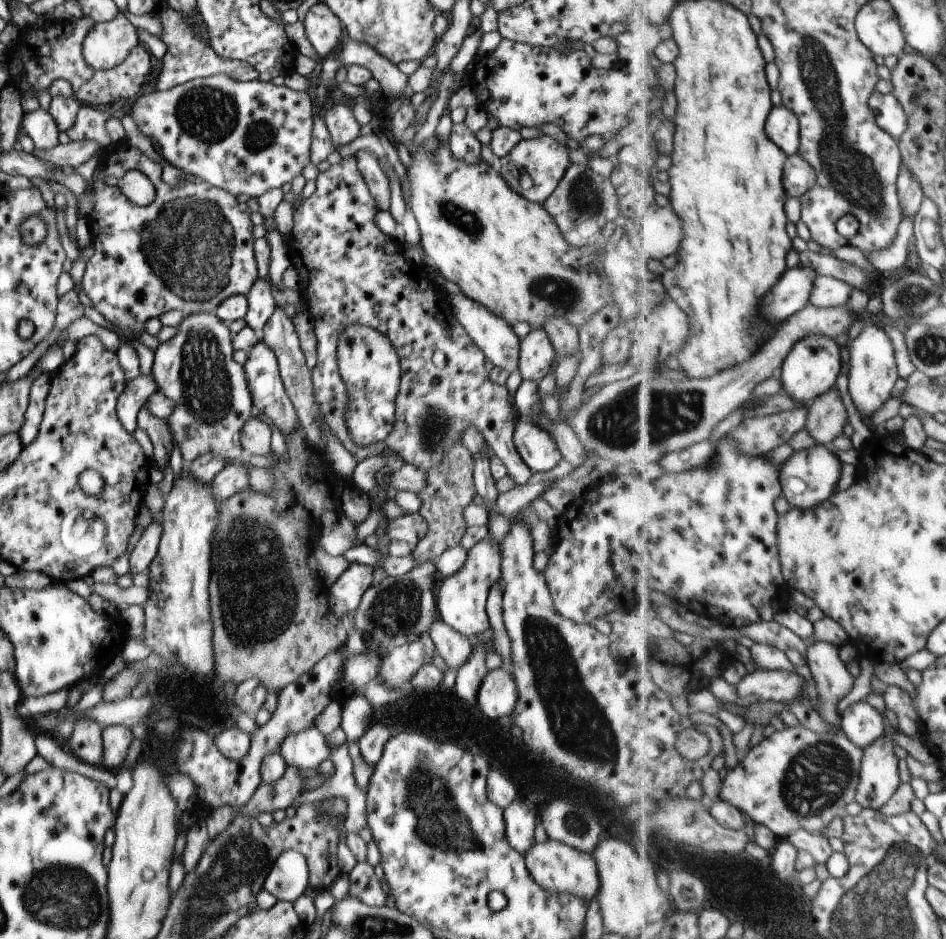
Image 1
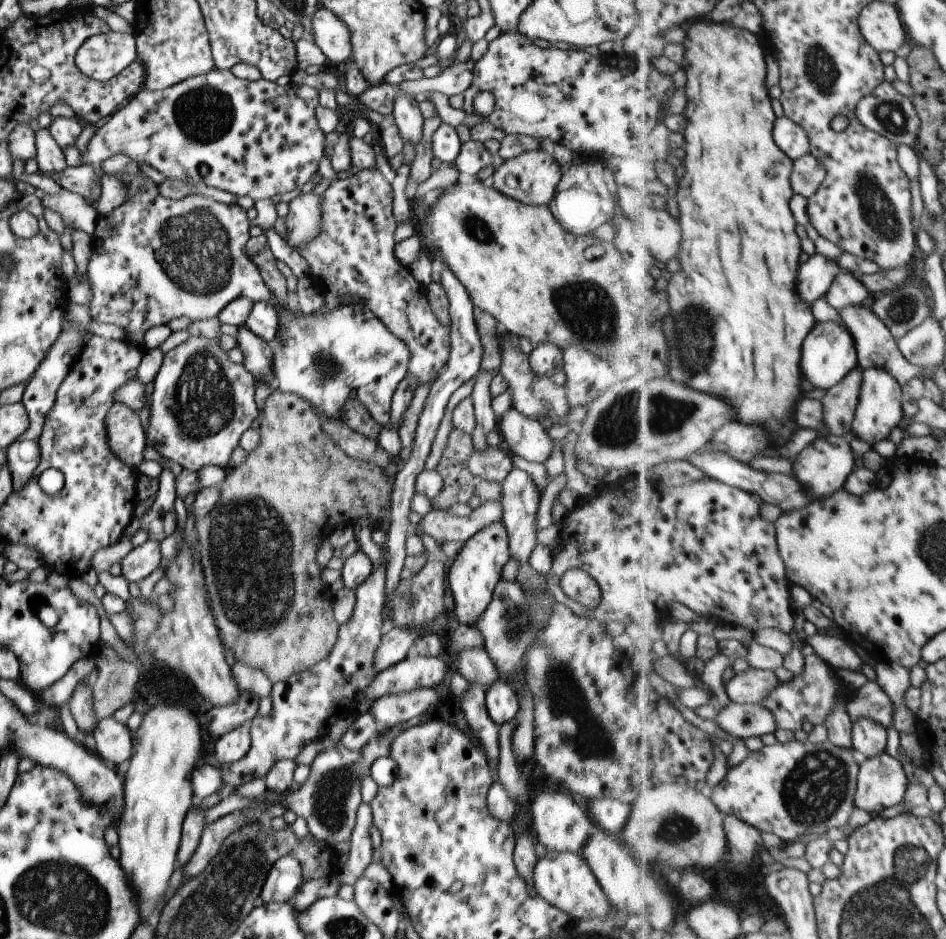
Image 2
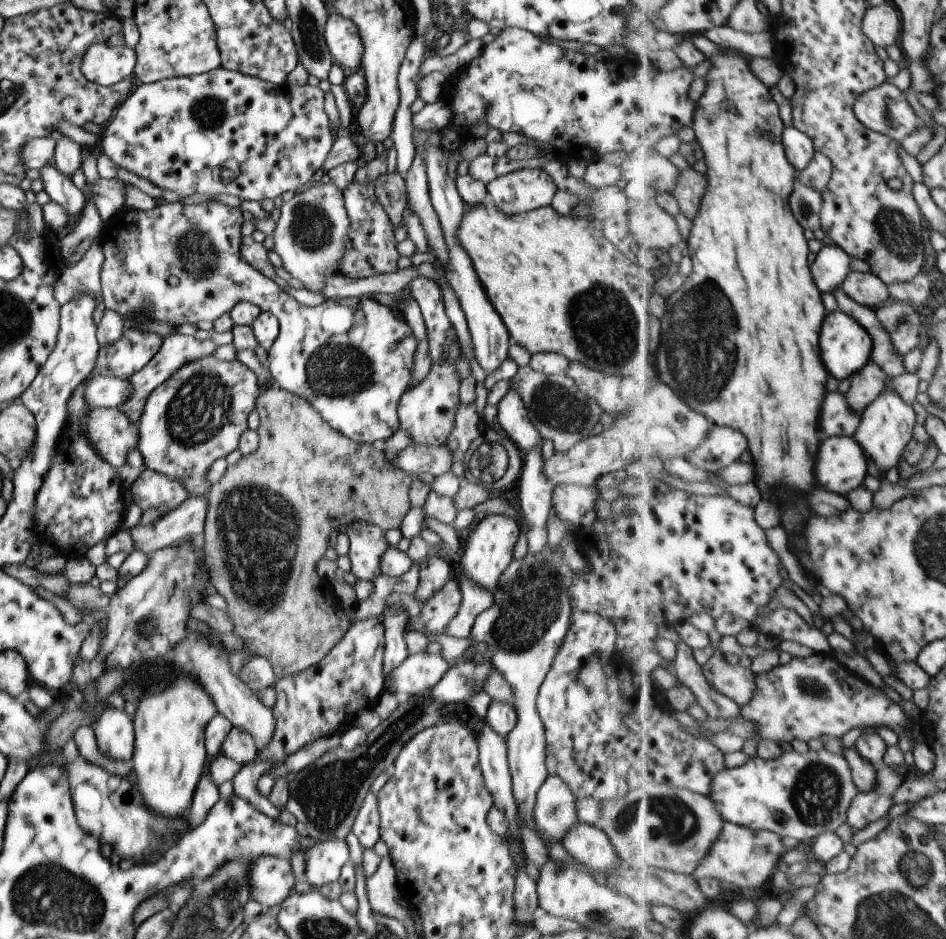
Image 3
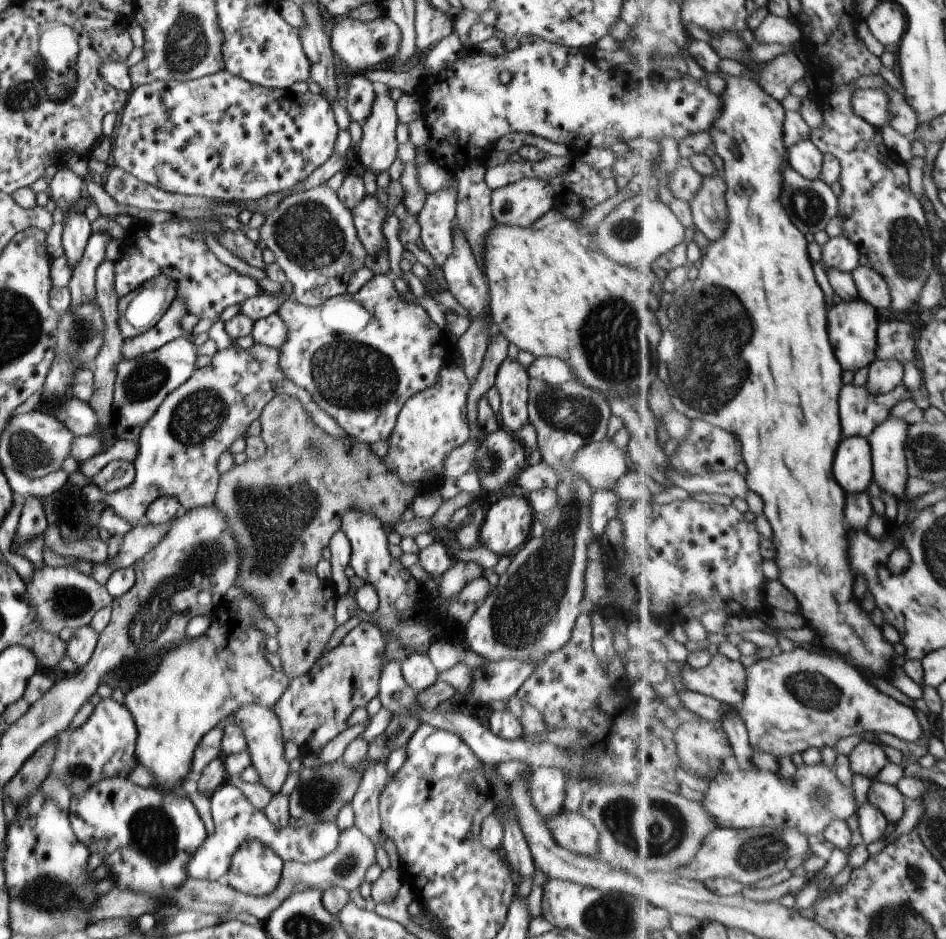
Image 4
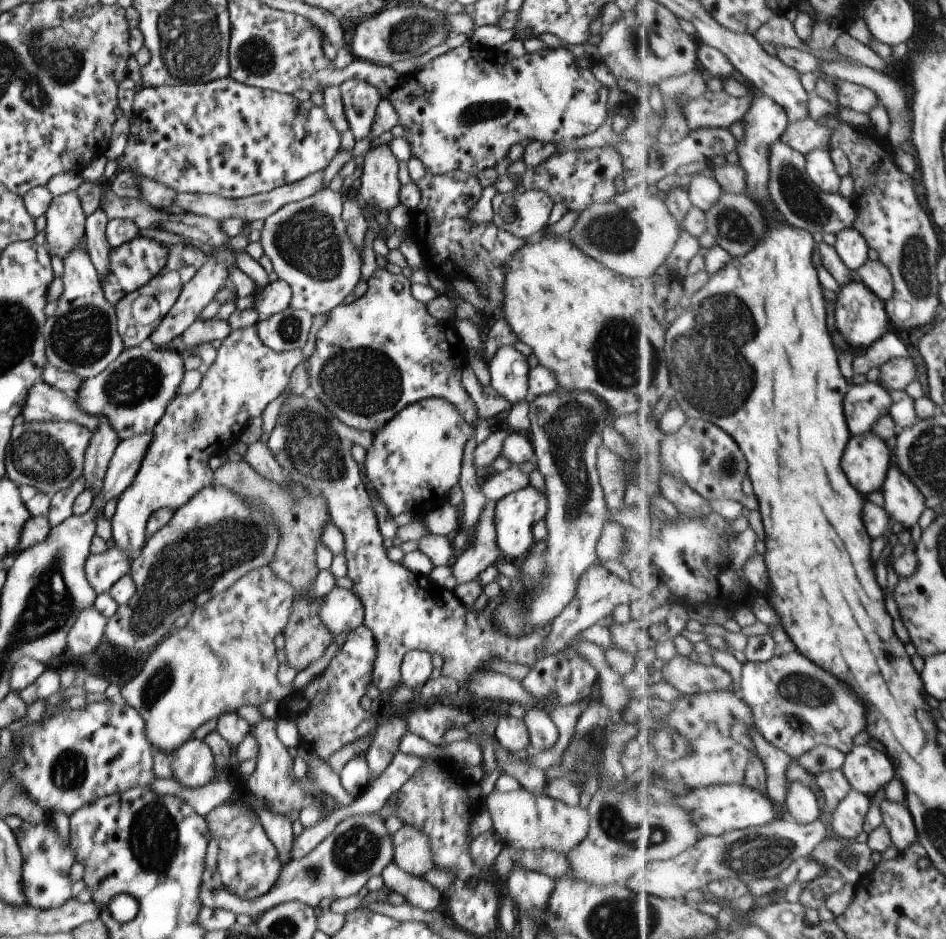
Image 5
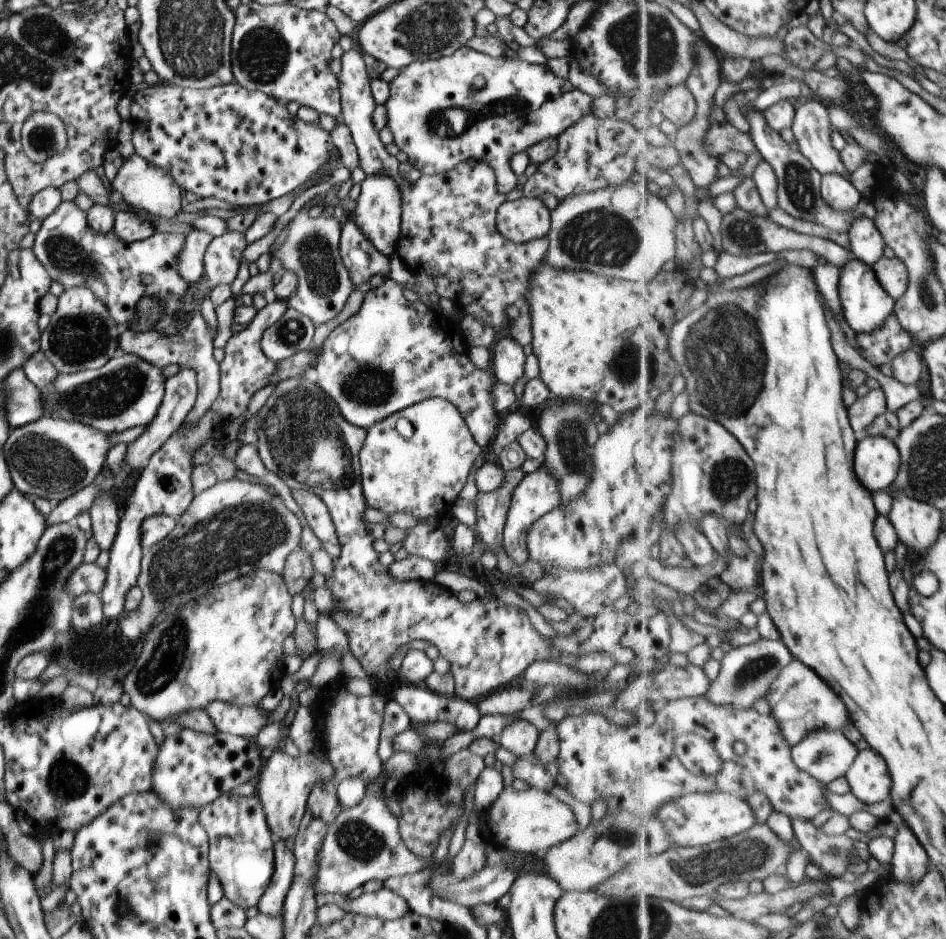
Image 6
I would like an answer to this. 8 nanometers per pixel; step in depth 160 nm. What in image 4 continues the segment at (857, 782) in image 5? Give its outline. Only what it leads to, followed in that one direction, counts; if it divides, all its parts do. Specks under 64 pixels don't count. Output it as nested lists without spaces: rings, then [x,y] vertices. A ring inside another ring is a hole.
[[[861,740],[848,754],[850,769],[859,776],[865,776],[870,780],[876,776],[889,764],[885,750],[881,748],[877,741]]]

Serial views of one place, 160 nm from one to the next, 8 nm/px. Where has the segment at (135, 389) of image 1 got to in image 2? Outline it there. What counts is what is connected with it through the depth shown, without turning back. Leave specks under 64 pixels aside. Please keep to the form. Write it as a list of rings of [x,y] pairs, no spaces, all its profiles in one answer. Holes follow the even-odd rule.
[[[113,403],[104,418],[106,441],[110,451],[134,471],[143,460],[146,442],[136,411]]]

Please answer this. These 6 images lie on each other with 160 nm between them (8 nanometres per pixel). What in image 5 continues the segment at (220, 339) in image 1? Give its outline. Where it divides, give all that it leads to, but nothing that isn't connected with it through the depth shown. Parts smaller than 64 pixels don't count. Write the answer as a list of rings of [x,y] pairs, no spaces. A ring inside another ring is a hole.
[[[256,324],[231,330],[221,341],[213,362],[203,369],[197,387],[191,394],[173,396],[167,403],[163,416],[152,428],[152,439],[145,445],[144,457],[129,486],[118,496],[114,514],[110,518],[111,540],[114,546],[126,553],[131,561],[146,541],[146,522],[149,515],[159,509],[177,510],[207,485],[215,484],[208,460],[222,454],[228,446],[239,440],[247,422],[260,416],[263,408],[282,394],[288,386],[292,368],[302,361],[298,350],[275,352],[265,346],[256,333]]]

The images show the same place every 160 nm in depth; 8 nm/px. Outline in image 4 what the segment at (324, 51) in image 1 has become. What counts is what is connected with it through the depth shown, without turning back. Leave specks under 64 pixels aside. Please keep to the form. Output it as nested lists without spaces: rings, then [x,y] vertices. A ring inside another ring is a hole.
[[[385,14],[375,20],[358,21],[349,17],[331,21],[332,32],[330,47],[339,56],[347,73],[363,73],[364,68],[393,59],[398,51],[400,41],[399,27]]]

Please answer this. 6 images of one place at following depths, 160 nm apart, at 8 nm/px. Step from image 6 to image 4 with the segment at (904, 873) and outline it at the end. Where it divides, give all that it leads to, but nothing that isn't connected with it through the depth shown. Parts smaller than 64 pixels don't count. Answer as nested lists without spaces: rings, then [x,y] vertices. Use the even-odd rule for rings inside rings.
[[[873,779],[867,797],[869,802],[886,814],[888,822],[896,826],[906,813],[903,796],[899,787],[883,784]]]

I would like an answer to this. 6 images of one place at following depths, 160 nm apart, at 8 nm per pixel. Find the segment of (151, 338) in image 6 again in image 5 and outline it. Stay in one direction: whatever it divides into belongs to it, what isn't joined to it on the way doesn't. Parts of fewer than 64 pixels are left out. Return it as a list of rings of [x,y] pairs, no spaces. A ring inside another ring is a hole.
[[[216,317],[208,319],[195,319],[178,337],[173,338],[170,344],[163,345],[162,348],[171,348],[178,355],[186,358],[194,354],[199,343],[211,344],[215,339],[224,339],[229,333],[230,324],[226,320]]]

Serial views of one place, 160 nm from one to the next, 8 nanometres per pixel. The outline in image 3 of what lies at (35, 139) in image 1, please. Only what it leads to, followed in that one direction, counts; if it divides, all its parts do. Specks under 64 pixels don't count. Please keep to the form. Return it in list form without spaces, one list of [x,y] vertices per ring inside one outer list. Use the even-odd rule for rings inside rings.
[[[53,164],[41,167],[39,172],[47,196],[60,205],[69,216],[68,223],[63,227],[66,227],[67,233],[72,231],[86,201],[83,192],[71,182],[70,178],[59,174]]]

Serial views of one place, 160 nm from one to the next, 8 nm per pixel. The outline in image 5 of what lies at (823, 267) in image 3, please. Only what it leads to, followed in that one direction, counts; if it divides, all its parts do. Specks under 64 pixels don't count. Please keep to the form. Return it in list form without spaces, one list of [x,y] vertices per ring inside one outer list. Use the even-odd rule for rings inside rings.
[[[851,227],[842,230],[836,235],[836,238],[834,245],[840,252],[843,262],[846,262],[850,269],[858,271],[869,258],[870,244],[866,236],[863,236],[858,228]]]

